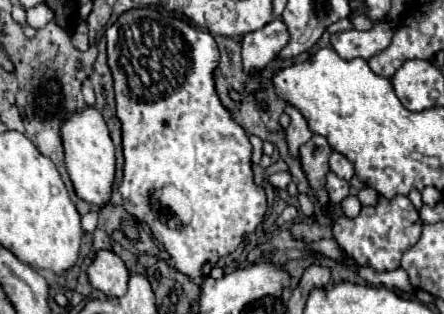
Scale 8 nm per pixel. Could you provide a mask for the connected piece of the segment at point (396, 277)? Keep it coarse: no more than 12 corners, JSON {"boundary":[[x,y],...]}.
{"boundary":[[358,268],[360,278],[374,286],[398,288],[412,294],[414,288],[402,268],[392,272],[368,272]]}

